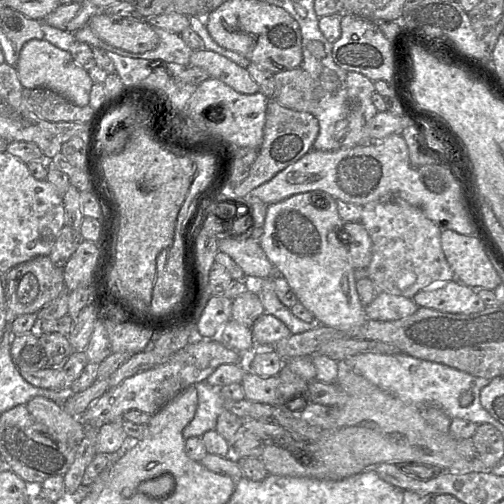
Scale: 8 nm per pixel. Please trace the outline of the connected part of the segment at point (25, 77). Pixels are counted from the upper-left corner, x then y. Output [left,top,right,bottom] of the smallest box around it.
[16,40,93,106]

